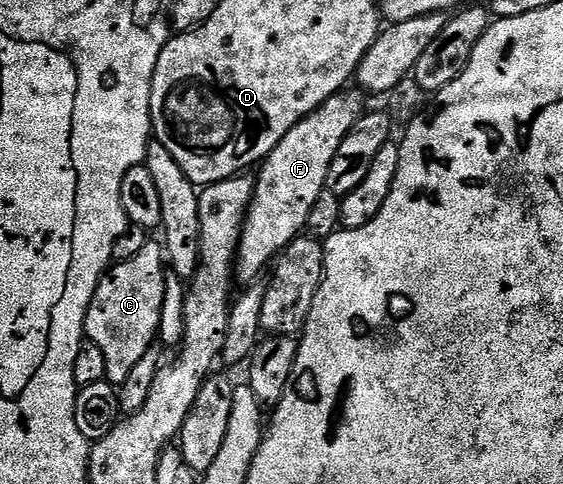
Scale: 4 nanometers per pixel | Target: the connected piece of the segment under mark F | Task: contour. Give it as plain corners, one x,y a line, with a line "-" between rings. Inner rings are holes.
350,90
339,91
337,95
321,103
311,115
301,119
257,168
259,171
254,179
254,196
242,226
238,257
234,260
234,273
239,284
249,285
255,282
261,276
258,274
266,266
267,270
281,255
282,250
306,231
308,213
312,205
316,205
316,197
320,197
320,193
326,190
328,165
332,165
332,157
336,157
336,149
340,149
340,144
344,142
344,137
348,137
352,125
356,125
356,121
360,121
364,114
361,99
363,96
357,90
354,90
355,92

